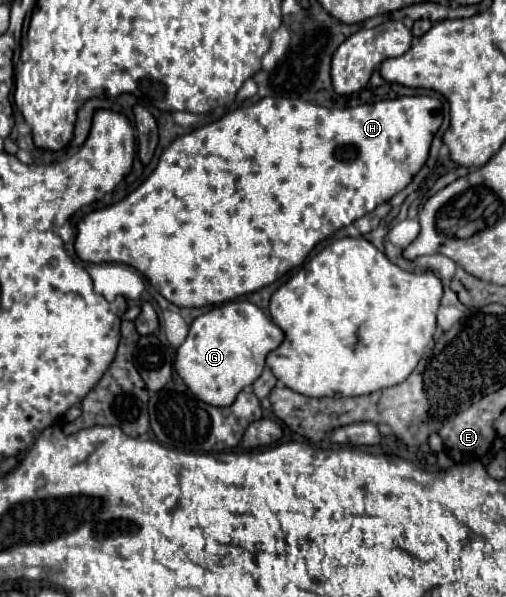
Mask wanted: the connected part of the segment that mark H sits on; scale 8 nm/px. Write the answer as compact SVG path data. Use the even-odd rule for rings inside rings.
M402 96L396 100L382 100L376 104L362 104L356 107L326 108L316 106L310 102L304 102L300 98L265 97L256 104L250 104L246 108L238 108L234 112L228 112L220 120L196 128L190 134L184 134L176 138L160 156L160 162L156 170L124 200L106 206L102 210L90 212L86 218L80 220L76 226L76 240L74 250L80 260L84 262L120 262L136 268L140 274L144 274L150 284L172 304L176 306L190 306L190 308L202 308L210 304L222 304L228 300L234 300L238 296L256 292L268 284L272 284L276 278L286 274L288 270L296 268L304 262L308 252L312 248L332 236L336 230L350 226L354 220L362 218L364 212L372 212L378 204L388 202L394 194L404 190L412 176L424 166L430 150L430 142L434 134L438 132L442 124L442 104L438 98L432 96Z

